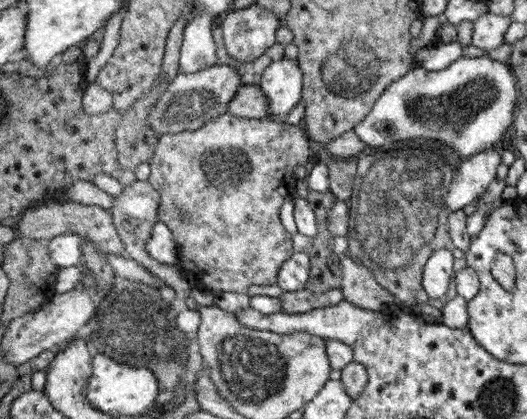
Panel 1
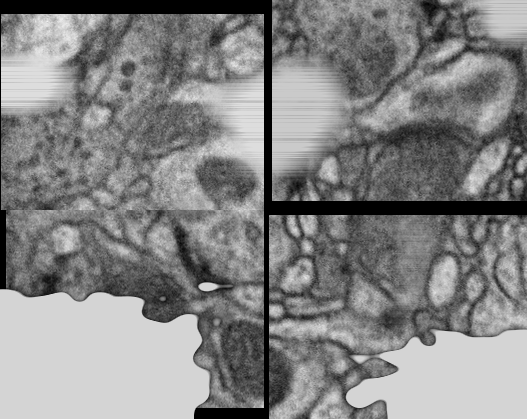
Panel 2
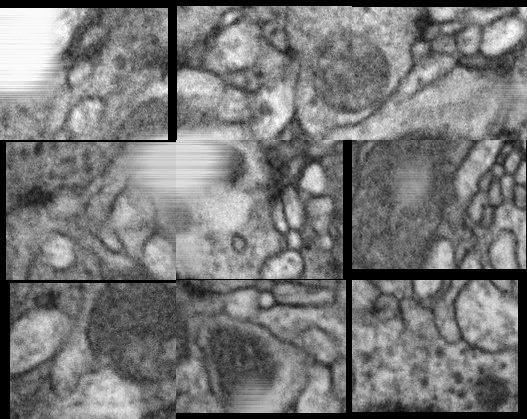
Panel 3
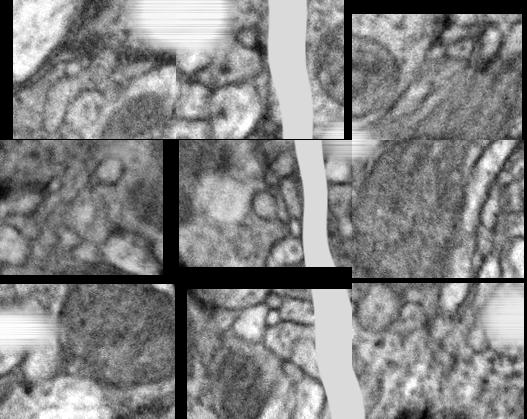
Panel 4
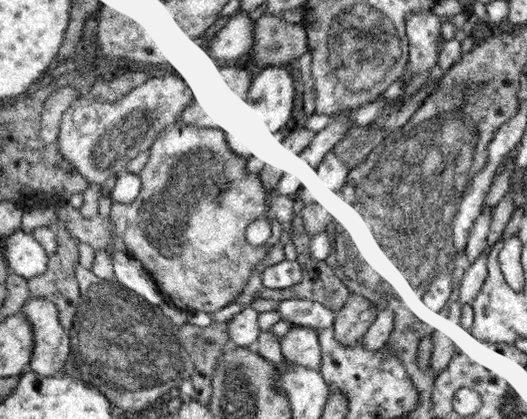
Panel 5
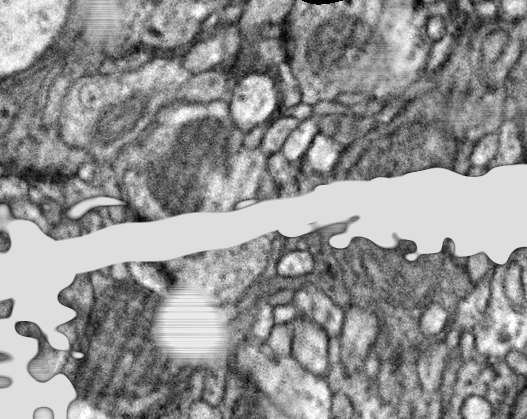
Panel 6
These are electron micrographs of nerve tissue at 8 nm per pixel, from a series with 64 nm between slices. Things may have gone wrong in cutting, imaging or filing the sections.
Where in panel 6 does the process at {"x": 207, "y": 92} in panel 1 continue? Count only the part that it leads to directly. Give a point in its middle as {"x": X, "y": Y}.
{"x": 103, "y": 113}

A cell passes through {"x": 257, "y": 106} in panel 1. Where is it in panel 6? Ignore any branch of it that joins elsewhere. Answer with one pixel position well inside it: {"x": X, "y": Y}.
{"x": 206, "y": 87}

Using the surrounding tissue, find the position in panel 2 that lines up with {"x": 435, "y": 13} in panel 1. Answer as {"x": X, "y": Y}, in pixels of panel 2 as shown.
{"x": 443, "y": 4}

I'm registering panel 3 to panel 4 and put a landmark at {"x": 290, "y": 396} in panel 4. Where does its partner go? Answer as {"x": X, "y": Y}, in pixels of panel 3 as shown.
{"x": 294, "y": 378}

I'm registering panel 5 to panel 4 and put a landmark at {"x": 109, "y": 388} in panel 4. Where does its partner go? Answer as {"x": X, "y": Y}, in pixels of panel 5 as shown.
{"x": 117, "y": 389}

